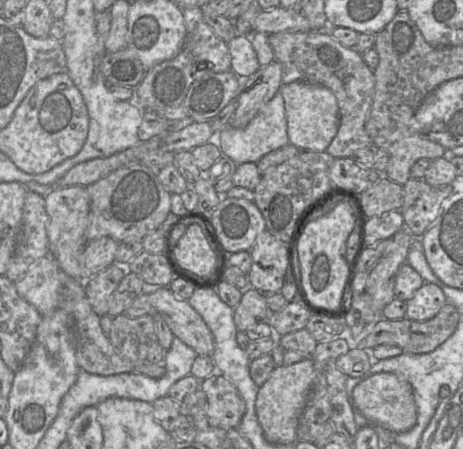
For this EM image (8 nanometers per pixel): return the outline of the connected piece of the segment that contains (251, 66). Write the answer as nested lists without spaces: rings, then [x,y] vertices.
[[[237,35],[228,44],[231,70],[239,77],[250,77],[260,69],[250,35]]]

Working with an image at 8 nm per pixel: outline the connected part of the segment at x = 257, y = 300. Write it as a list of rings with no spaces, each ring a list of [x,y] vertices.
[[[251,285],[247,289],[240,289],[242,297],[234,308],[233,318],[238,331],[245,332],[249,327],[266,321],[267,304],[264,293]]]

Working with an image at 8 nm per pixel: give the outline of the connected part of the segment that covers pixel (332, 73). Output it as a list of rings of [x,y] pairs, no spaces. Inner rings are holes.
[[[322,30],[318,32],[280,32],[280,33],[274,33],[269,35],[269,43],[273,49],[275,60],[274,61],[279,61],[283,65],[283,75],[282,75],[282,84],[289,84],[295,81],[302,81],[302,82],[308,82],[308,83],[313,83],[313,84],[318,84],[321,86],[324,86],[328,89],[330,89],[334,95],[337,98],[338,102],[338,107],[339,107],[339,128],[337,131],[337,134],[329,144],[329,146],[326,149],[326,152],[330,155],[332,155],[334,158],[351,158],[353,154],[363,148],[374,148],[373,141],[369,137],[365,124],[367,121],[367,118],[369,117],[371,108],[372,108],[372,103],[373,103],[373,97],[374,97],[374,92],[375,92],[375,77],[373,70],[368,67],[368,65],[364,62],[362,54],[357,52],[355,49],[348,48],[343,46],[340,42],[338,42],[328,30]]]

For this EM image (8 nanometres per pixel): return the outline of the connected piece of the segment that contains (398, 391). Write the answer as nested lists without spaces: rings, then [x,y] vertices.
[[[393,373],[373,374],[354,387],[351,397],[355,411],[369,420],[369,424],[382,424],[395,432],[411,429],[416,422],[416,405],[411,385]]]

